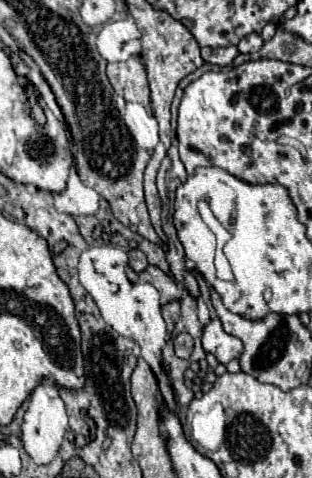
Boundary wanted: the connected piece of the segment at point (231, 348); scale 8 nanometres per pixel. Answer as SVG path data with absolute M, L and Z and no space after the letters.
M212 319L204 331L202 331L202 347L206 353L216 355L216 359L220 363L228 363L232 359L238 359L238 355L242 353L242 341L234 335L228 335L222 329L220 319Z

